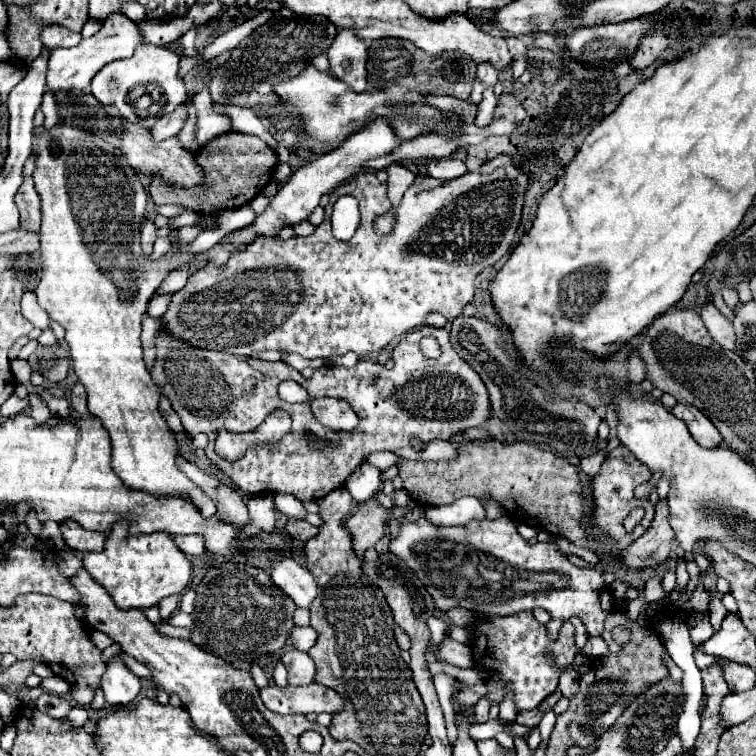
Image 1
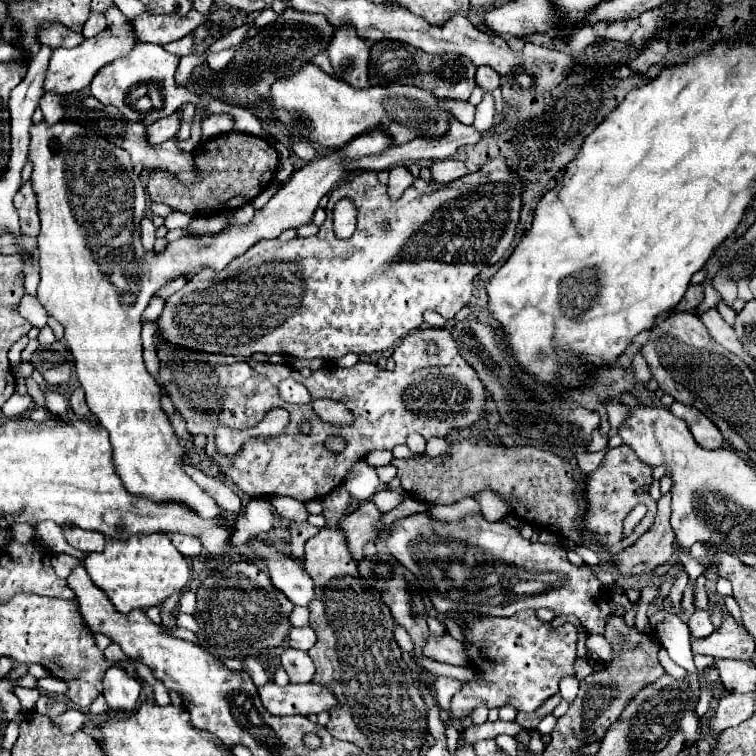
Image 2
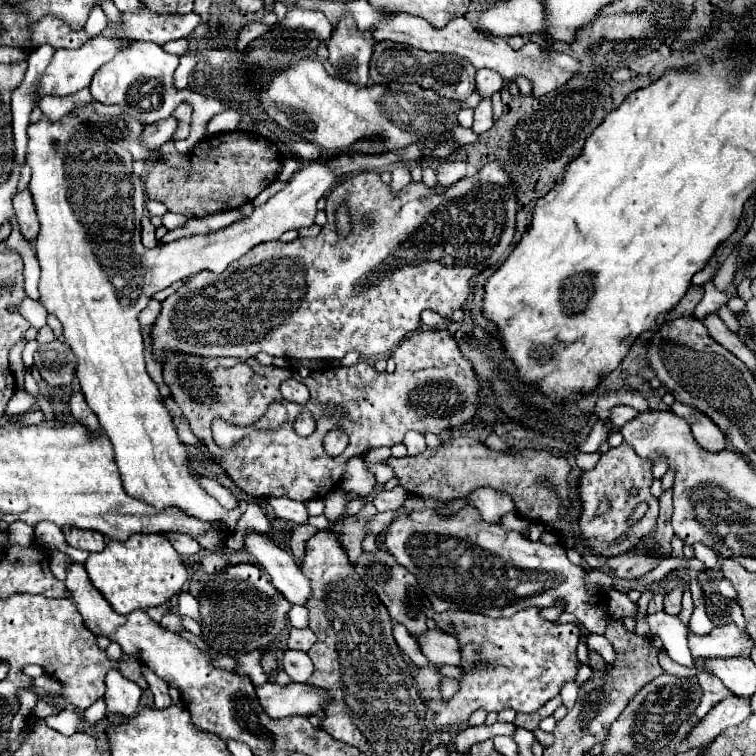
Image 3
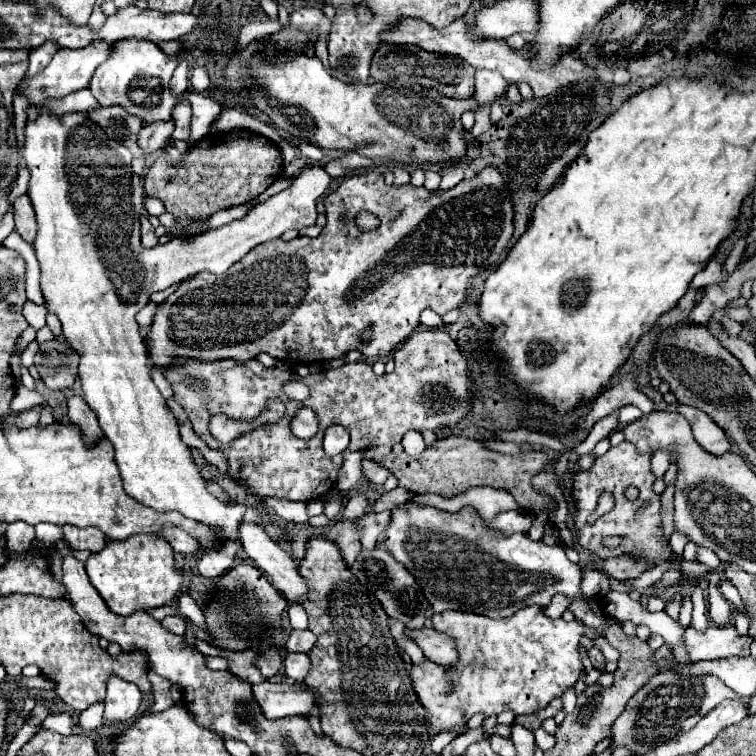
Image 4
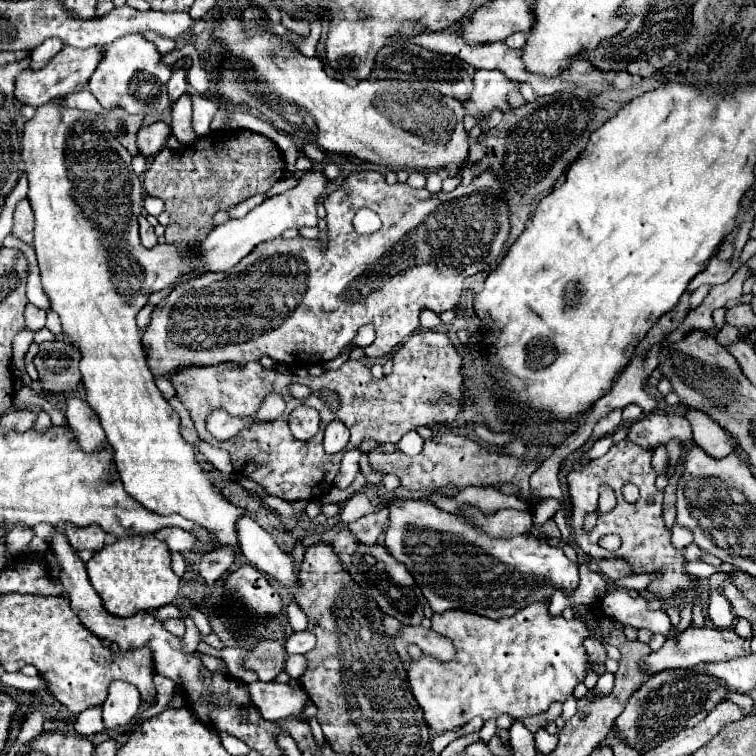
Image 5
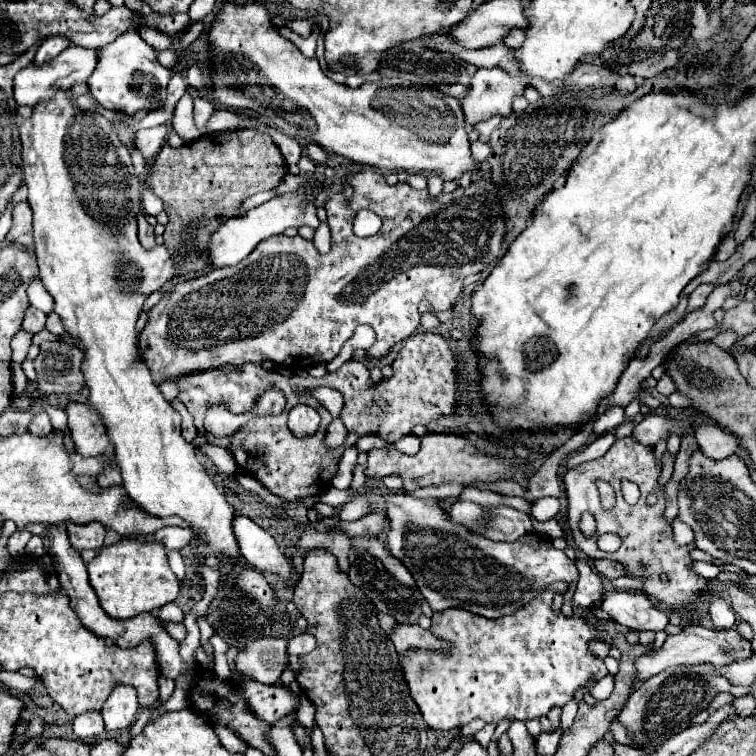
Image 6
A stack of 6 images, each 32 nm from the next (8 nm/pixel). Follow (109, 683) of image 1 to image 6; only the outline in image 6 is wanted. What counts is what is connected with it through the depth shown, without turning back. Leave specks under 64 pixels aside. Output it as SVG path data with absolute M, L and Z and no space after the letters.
M116 686L112 690L112 696L106 700L102 708L106 730L122 730L132 726L136 720L136 712L138 712L136 692L132 692L132 688Z

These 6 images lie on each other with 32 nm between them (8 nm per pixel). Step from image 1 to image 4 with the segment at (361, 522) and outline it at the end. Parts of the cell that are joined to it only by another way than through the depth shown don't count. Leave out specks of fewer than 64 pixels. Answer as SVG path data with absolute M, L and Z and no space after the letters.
M340 520L334 526L330 526L330 530L324 532L324 538L332 540L338 546L338 550L340 550L342 558L346 560L346 564L352 566L354 558L356 558L356 552L360 552L360 536L358 534L360 532L354 526L354 522Z

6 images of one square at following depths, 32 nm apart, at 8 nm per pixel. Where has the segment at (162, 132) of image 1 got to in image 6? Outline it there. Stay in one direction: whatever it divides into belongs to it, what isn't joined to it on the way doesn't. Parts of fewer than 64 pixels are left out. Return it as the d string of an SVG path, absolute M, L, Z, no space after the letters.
M166 126L138 130L136 138L134 138L134 144L142 152L144 158L154 158L154 156L158 156L160 148L166 144L166 134L168 134Z

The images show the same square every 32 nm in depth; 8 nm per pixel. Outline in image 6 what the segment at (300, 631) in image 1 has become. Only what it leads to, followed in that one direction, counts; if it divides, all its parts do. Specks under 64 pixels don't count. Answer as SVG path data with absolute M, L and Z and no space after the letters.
M302 634L302 636L296 636L290 640L288 644L288 654L294 654L294 656L304 656L308 652L312 652L316 646L316 638L312 634Z

